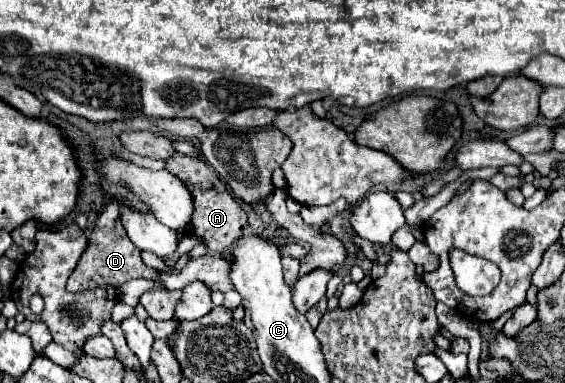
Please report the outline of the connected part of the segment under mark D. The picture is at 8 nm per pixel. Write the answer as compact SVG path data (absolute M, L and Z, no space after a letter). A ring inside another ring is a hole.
M113 198L105 212L97 218L97 224L95 224L95 230L91 232L91 240L89 240L89 246L87 250L83 252L77 268L73 274L79 274L79 278L91 278L95 284L99 286L105 286L105 284L113 284L113 286L123 286L127 280L133 280L133 278L145 278L145 280L151 280L157 284L157 278L159 278L159 270L155 268L147 268L147 264L141 260L141 250L129 240L127 236L127 230L123 228L123 222L119 218L119 208L125 206L125 202Z

